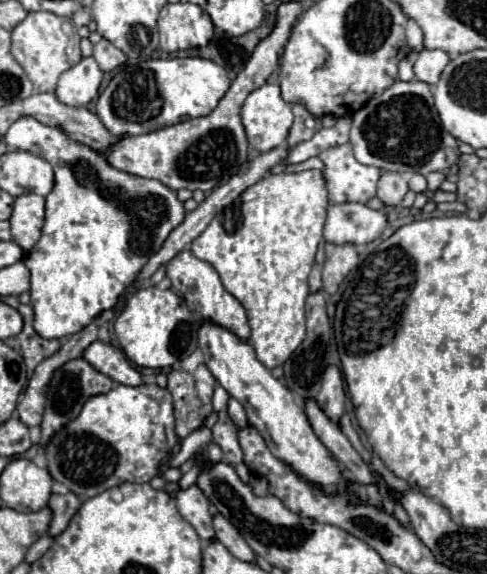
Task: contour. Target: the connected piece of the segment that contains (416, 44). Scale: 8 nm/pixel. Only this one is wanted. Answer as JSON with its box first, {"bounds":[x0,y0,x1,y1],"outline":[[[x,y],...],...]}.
{"bounds":[407,19,423,51],"outline":[[[413,19],[407,21],[407,43],[409,43],[409,47],[413,51],[421,51],[423,49],[423,31],[419,29],[419,25]]]}

